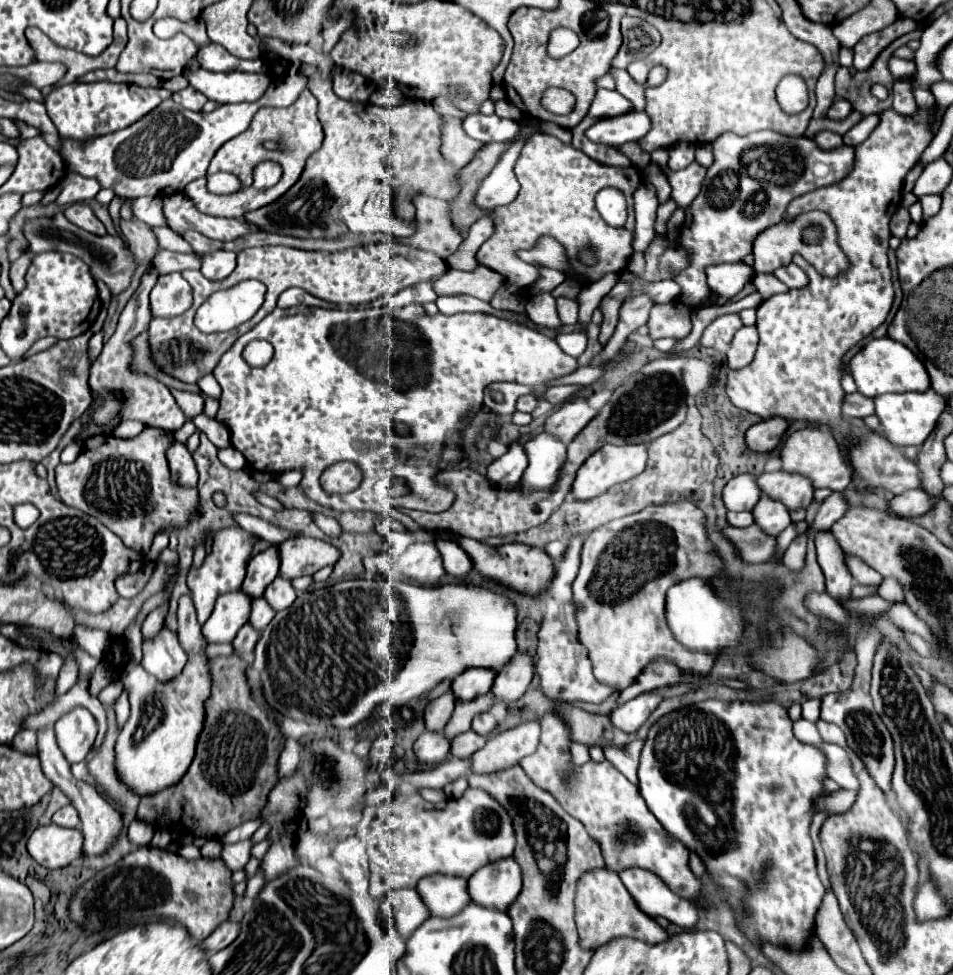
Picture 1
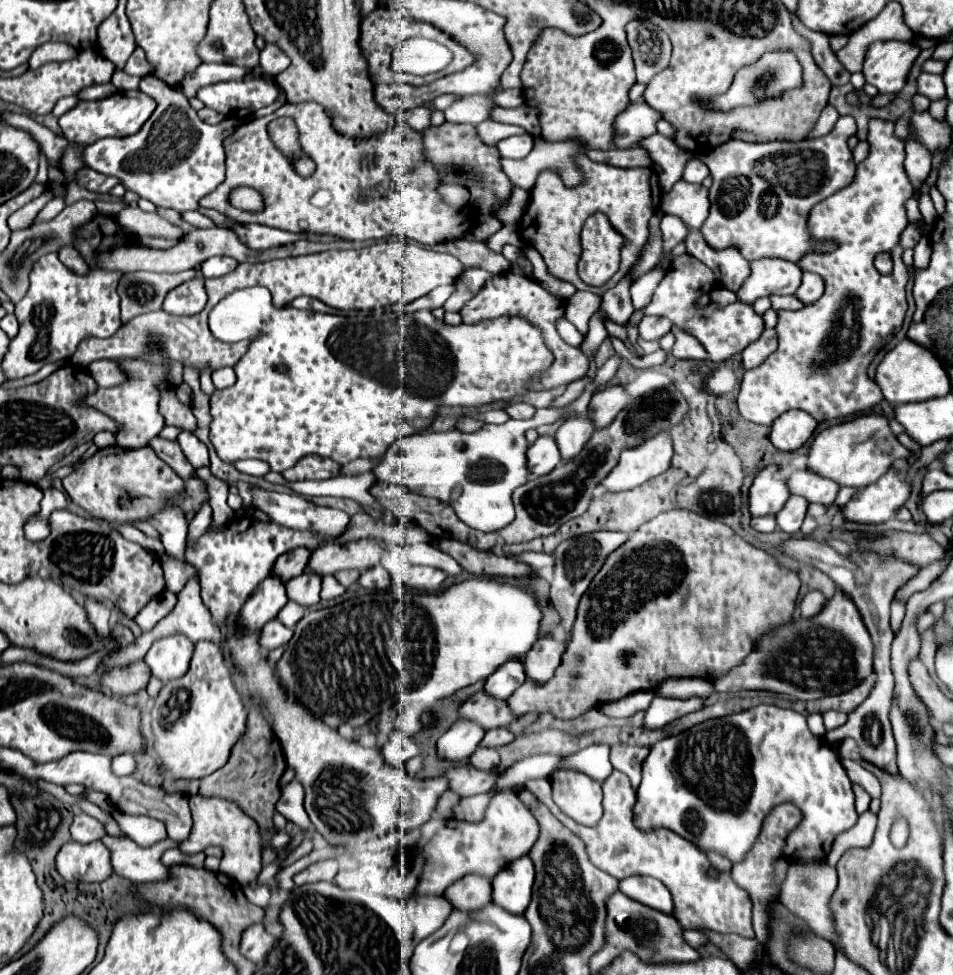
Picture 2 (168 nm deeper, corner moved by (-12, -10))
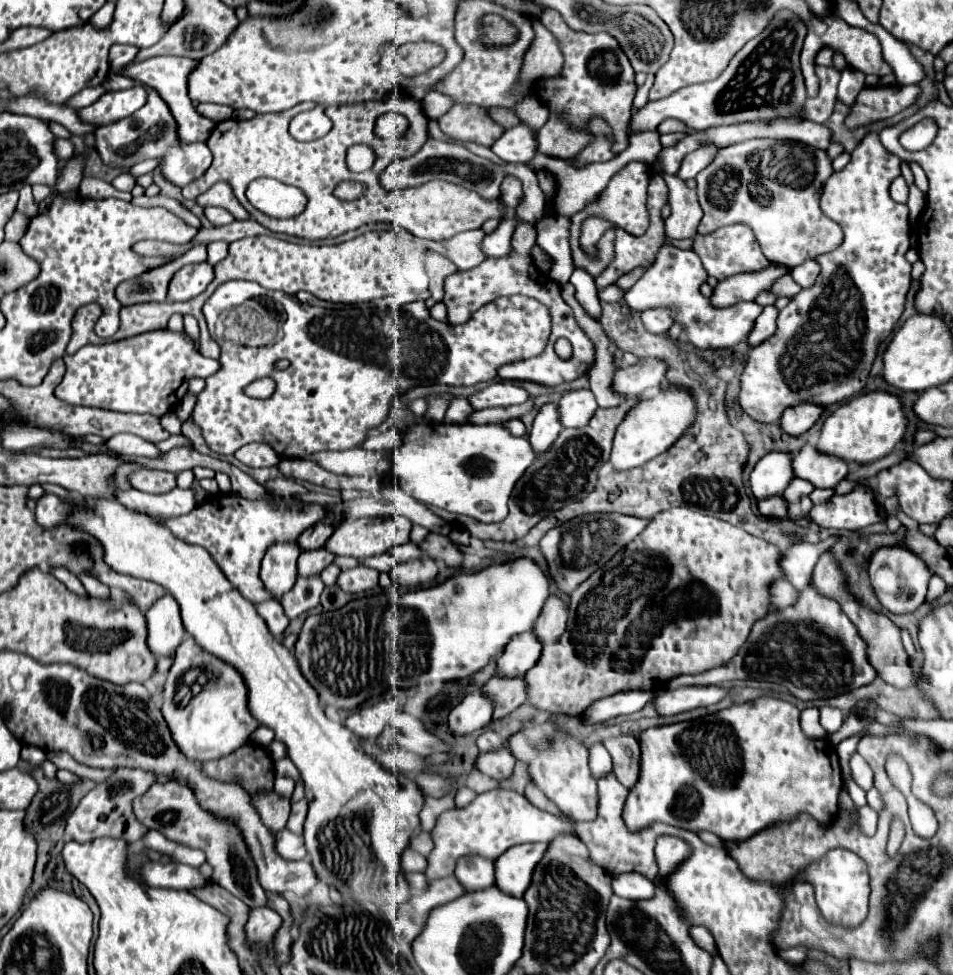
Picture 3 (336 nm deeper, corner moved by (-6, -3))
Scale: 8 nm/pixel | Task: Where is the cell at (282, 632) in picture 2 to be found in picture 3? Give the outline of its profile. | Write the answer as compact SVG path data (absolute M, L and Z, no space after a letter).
M266 601L266 603L256 605L256 609L258 609L258 615L266 621L270 633L274 637L280 637L284 629L288 627L288 617L284 613L284 607L278 601Z

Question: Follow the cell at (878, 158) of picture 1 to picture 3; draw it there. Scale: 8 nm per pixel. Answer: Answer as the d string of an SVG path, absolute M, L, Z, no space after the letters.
M868 133L852 151L850 163L840 173L832 173L824 185L820 207L842 227L844 240L830 255L818 257L822 271L816 283L794 295L792 301L780 311L776 333L750 349L742 373L742 391L738 401L752 419L776 423L788 407L796 407L806 401L826 407L862 393L866 383L860 377L868 377L880 343L892 333L904 311L906 293L912 283L912 265L904 257L910 249L908 207L892 201L888 193L890 183L898 175L900 159L894 159L894 155L886 155L886 151L882 151L878 133Z

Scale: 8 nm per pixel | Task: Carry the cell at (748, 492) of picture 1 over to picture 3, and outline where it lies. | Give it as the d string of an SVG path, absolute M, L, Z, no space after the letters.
M772 451L760 459L750 475L754 497L766 499L776 493L784 493L788 483L792 481L792 455L782 451Z

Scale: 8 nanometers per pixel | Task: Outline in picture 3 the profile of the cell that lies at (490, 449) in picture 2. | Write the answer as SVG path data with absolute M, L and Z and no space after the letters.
M418 423L402 431L402 445L394 451L394 475L400 489L420 503L446 509L450 513L472 517L483 523L497 523L508 515L508 499L514 483L522 477L526 467L536 459L528 439L514 437L500 423L488 425L446 425L446 423Z

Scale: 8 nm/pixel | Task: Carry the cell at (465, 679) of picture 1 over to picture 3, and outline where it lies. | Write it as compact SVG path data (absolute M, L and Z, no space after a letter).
M526 631L522 635L516 635L504 649L504 655L498 659L498 667L502 675L506 677L518 677L526 675L528 669L532 669L542 653L542 643L536 639L532 631Z

